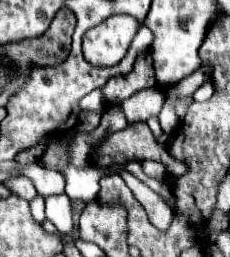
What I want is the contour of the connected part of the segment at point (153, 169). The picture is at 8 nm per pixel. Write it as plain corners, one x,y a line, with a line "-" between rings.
144,160
142,164
144,164
144,171
154,179
162,179
166,175
166,167
162,163
158,163
158,161

